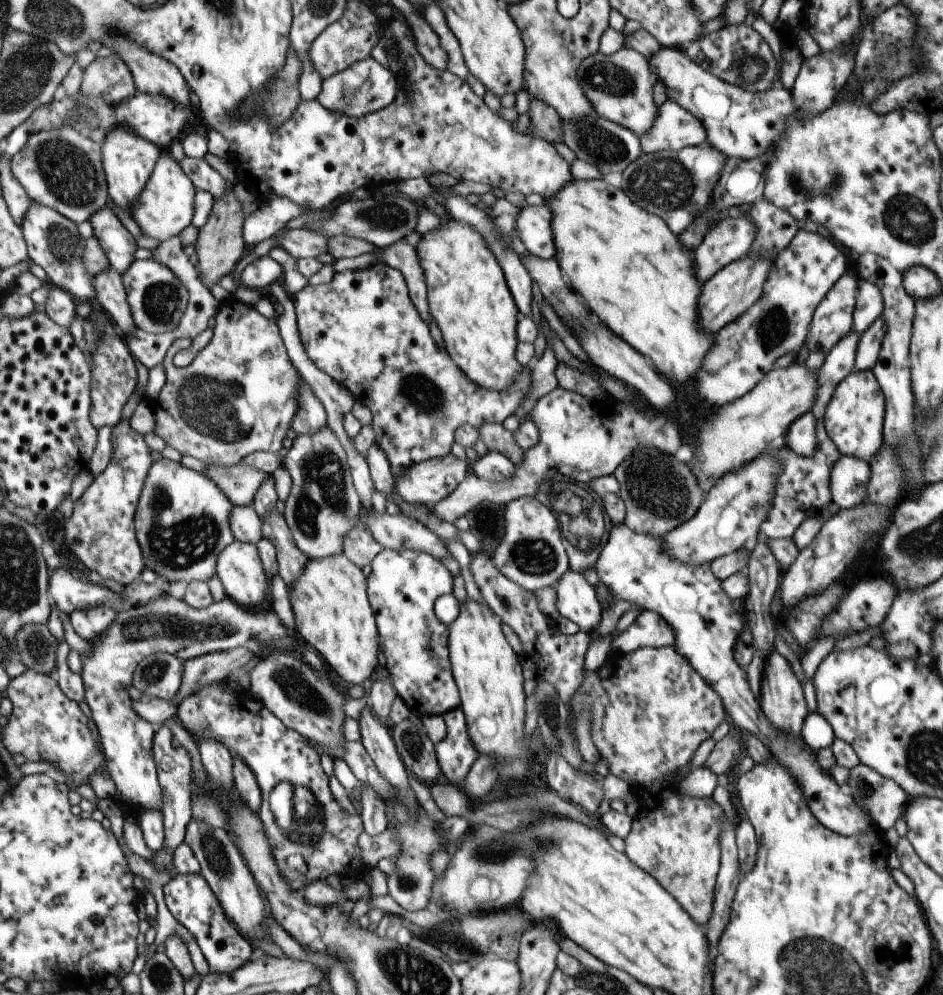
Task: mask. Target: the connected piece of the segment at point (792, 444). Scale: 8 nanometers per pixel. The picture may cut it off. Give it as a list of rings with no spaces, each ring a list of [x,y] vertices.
[[[809,411],[804,412],[787,427],[781,444],[785,444],[799,456],[811,456],[816,447],[815,423],[814,416]]]

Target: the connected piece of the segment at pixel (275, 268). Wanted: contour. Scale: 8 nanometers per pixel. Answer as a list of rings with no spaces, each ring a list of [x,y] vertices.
[[[263,255],[243,268],[239,284],[256,292],[265,292],[266,288],[275,282],[280,282],[281,278],[282,268],[279,264],[269,255]]]

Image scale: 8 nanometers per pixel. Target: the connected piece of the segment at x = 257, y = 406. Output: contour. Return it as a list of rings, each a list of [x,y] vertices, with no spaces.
[[[230,296],[227,300],[223,300],[218,305],[214,318],[215,324],[213,324],[212,328],[212,337],[200,351],[197,351],[189,365],[177,368],[171,363],[171,358],[175,352],[179,352],[179,350],[183,350],[183,348],[187,348],[190,345],[191,341],[189,339],[173,338],[170,347],[166,350],[162,360],[165,381],[151,406],[153,412],[152,419],[154,420],[152,432],[159,436],[167,447],[173,447],[180,455],[191,456],[191,458],[195,458],[195,460],[199,460],[199,462],[203,462],[205,465],[229,466],[244,462],[247,454],[255,452],[255,450],[277,452],[282,447],[281,442],[283,442],[285,432],[290,428],[291,419],[298,410],[297,405],[299,401],[296,400],[296,384],[298,383],[299,376],[288,359],[285,347],[278,333],[275,319],[268,319],[261,316],[253,306],[239,303],[233,296]]]

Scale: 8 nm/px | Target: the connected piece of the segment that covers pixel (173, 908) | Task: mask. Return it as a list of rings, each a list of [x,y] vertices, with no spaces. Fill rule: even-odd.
[[[200,872],[172,873],[171,878],[162,886],[162,892],[171,916],[195,939],[207,963],[208,973],[229,974],[249,960],[253,948],[225,918],[217,897]]]

